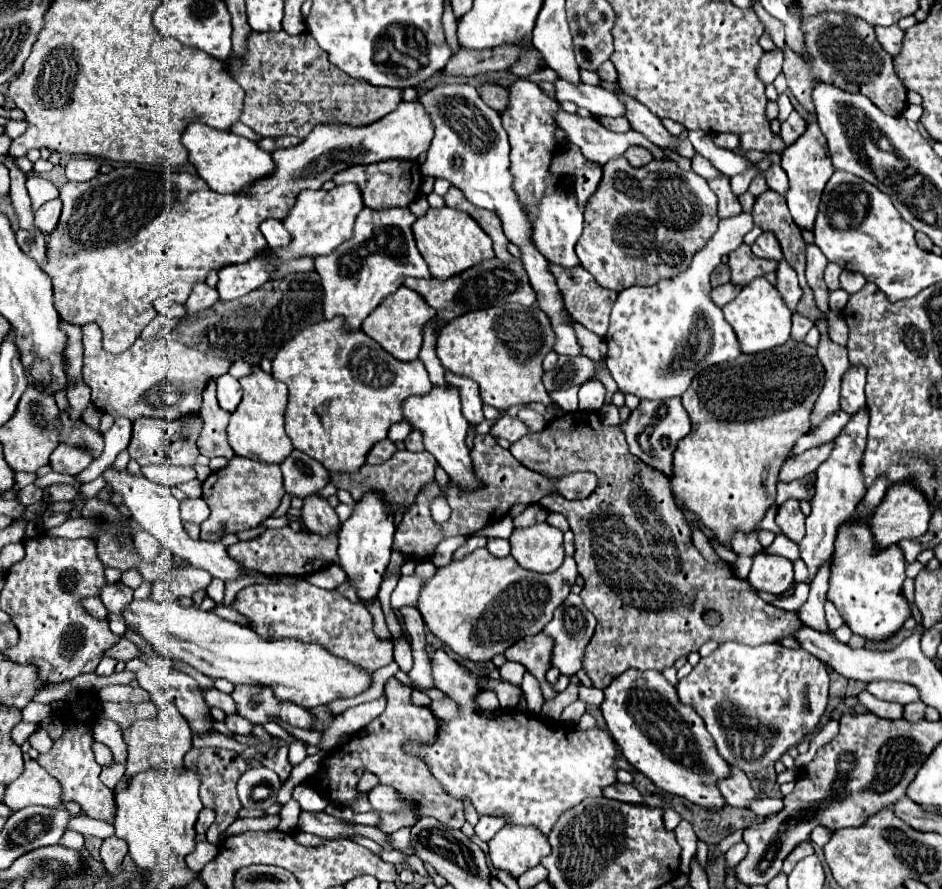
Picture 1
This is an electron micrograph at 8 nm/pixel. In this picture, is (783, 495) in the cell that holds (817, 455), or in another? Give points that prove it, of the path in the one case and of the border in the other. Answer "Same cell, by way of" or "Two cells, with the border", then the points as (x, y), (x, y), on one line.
Two cells, with the border (777, 482), (791, 483), (805, 478)

